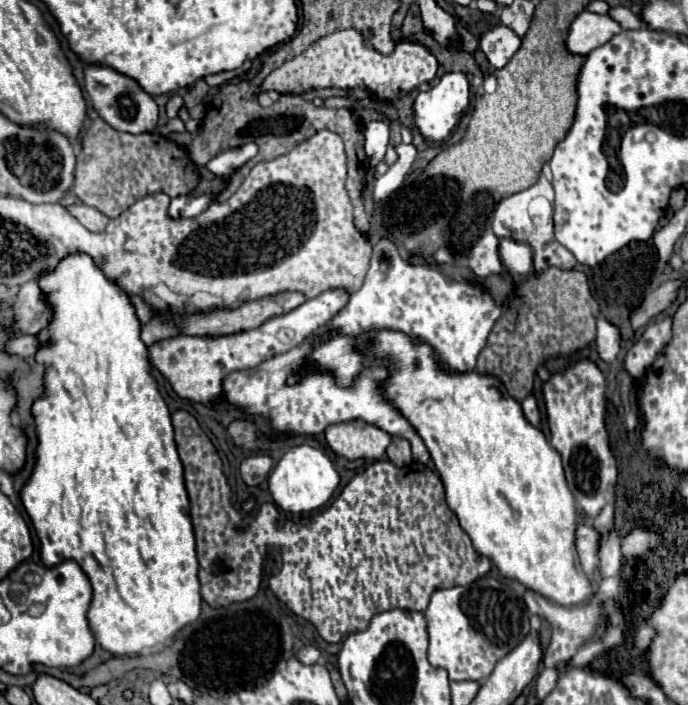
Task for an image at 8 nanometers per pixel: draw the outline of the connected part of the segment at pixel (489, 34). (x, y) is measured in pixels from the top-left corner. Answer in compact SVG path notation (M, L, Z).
M494 25L480 35L480 49L494 69L502 69L518 51L520 37L506 25Z

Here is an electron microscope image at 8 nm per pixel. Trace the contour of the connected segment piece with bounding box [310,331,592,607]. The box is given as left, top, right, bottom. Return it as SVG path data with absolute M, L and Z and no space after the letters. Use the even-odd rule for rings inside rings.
M382 331L370 339L374 341L374 347L368 353L356 353L350 337L334 335L330 341L322 341L318 347L314 347L310 361L314 361L320 371L332 371L338 383L346 387L366 365L370 365L370 361L388 357L390 377L384 381L384 397L390 399L400 413L404 413L428 447L432 461L444 481L446 501L460 519L462 529L472 539L474 549L480 555L486 555L498 567L500 575L520 581L526 589L536 591L538 595L562 607L584 603L592 593L592 585L576 555L576 503L566 485L560 453L546 441L540 429L526 421L520 403L516 403L494 377L482 377L476 371L442 371L434 351L426 343L412 341L404 333Z

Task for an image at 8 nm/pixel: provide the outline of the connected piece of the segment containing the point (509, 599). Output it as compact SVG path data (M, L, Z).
M482 577L466 587L436 591L430 599L428 609L424 611L424 617L428 621L428 635L430 635L428 661L432 667L446 669L450 681L484 681L492 673L494 665L504 655L508 655L516 645L520 645L524 637L530 633L528 621L530 613L520 595L492 577Z

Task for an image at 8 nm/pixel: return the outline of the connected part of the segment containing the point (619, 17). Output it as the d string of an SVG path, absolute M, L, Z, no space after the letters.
M612 7L608 11L608 17L612 17L616 23L620 23L622 29L638 29L638 27L642 27L638 17L626 7Z

